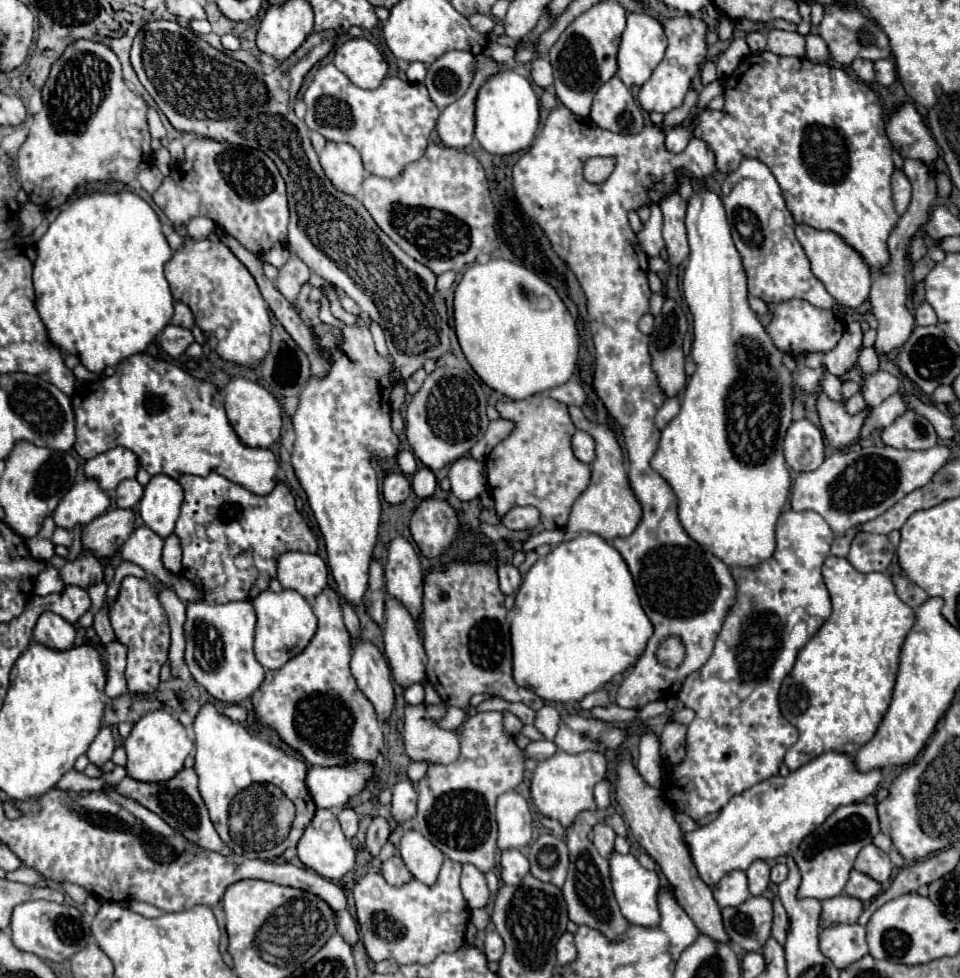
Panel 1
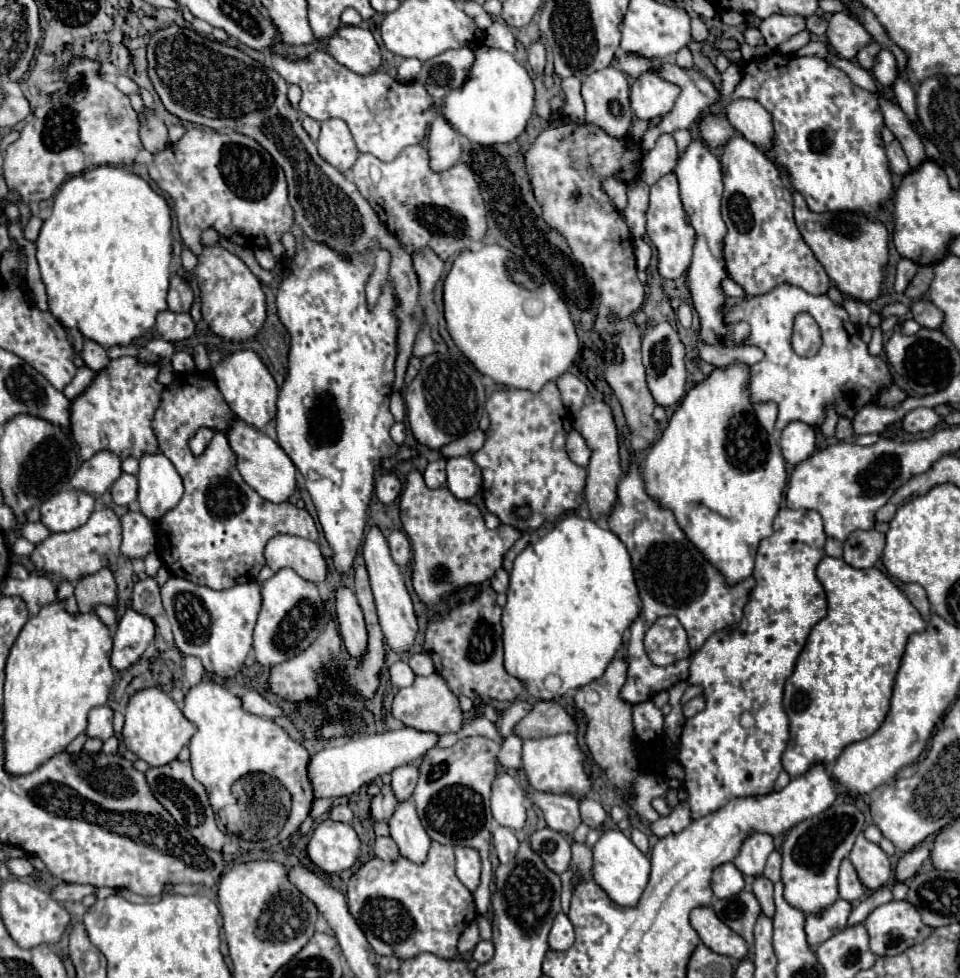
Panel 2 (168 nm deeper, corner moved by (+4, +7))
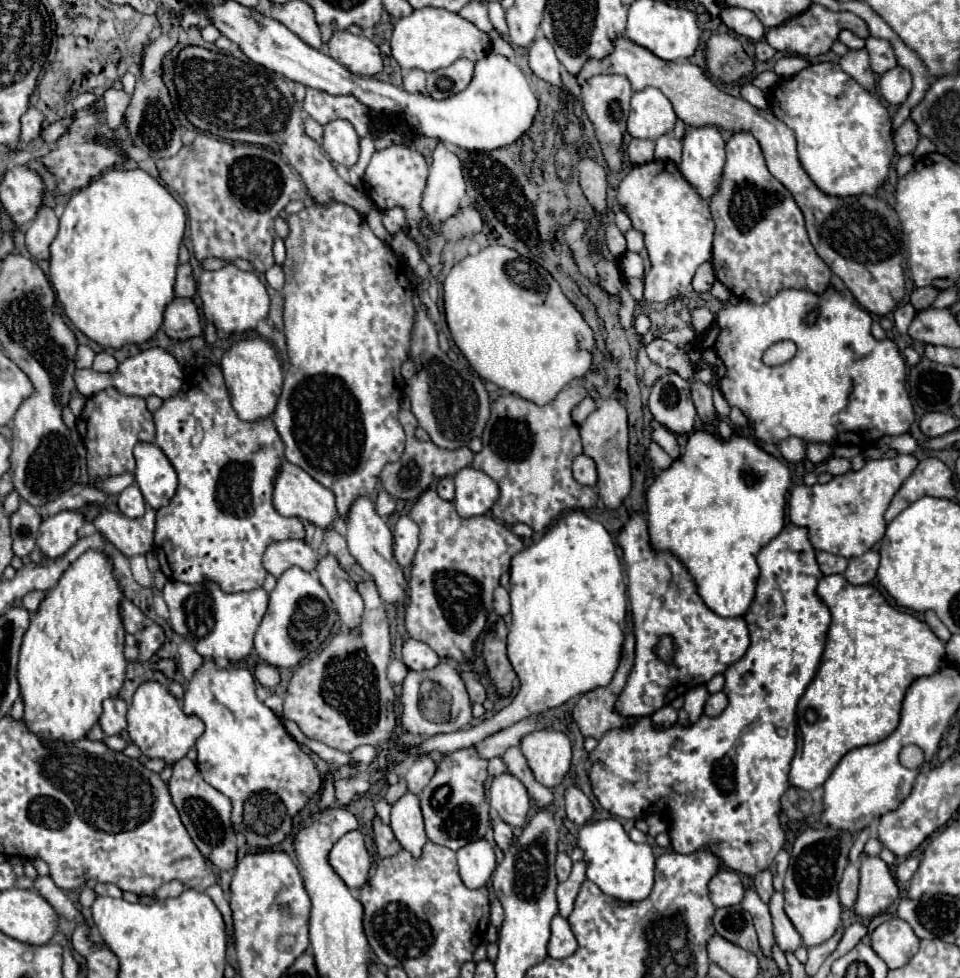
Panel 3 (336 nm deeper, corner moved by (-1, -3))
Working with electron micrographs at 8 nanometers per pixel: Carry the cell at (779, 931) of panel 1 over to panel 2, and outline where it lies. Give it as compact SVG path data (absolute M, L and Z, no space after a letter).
M756 876L754 878L754 884L752 884L752 890L760 902L760 908L762 912L772 918L774 916L774 900L772 900L772 882L766 878L766 876Z

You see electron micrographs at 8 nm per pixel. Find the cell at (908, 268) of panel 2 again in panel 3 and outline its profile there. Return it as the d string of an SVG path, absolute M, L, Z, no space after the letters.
M909 302L901 304L901 306L893 312L893 318L895 318L893 322L895 322L897 330L901 332L901 336L905 338L905 342L907 342L907 344L911 344L911 342L913 342L913 340L907 336L907 328L909 328L909 324L911 324L913 316L915 316L915 308L913 308L913 304L909 304Z

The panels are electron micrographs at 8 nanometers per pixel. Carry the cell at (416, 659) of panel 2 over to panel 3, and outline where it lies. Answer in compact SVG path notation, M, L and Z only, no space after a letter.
M409 638L403 642L403 662L409 670L421 672L435 668L441 662L441 658L427 644Z

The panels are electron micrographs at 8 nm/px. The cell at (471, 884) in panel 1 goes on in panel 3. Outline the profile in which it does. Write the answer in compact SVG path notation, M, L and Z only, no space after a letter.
M477 840L457 850L461 880L467 888L477 890L487 886L495 870L495 854L487 840Z

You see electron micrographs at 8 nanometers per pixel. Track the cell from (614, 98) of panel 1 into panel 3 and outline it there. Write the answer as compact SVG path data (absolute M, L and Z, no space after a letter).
M593 76L581 86L583 108L595 128L595 136L603 150L603 158L611 174L619 174L623 170L623 134L627 132L627 114L631 100L631 86L625 76Z

